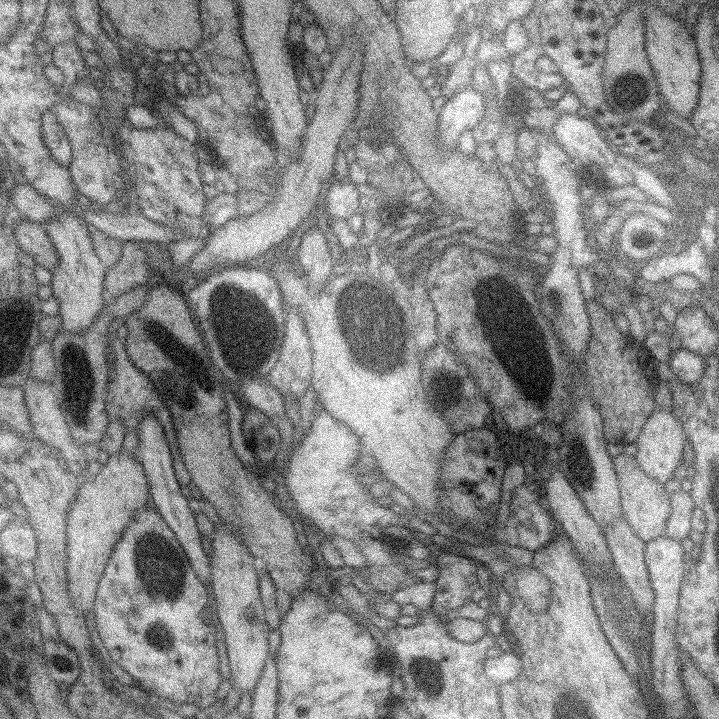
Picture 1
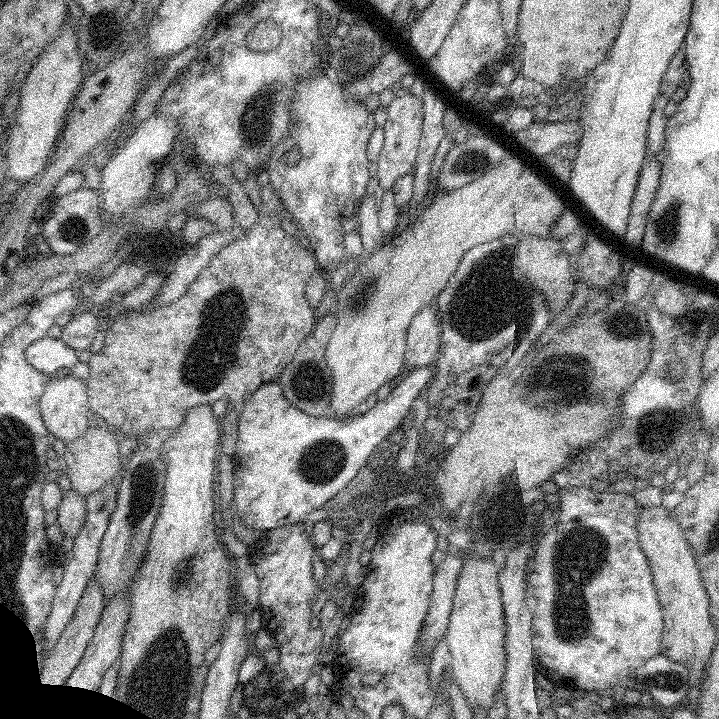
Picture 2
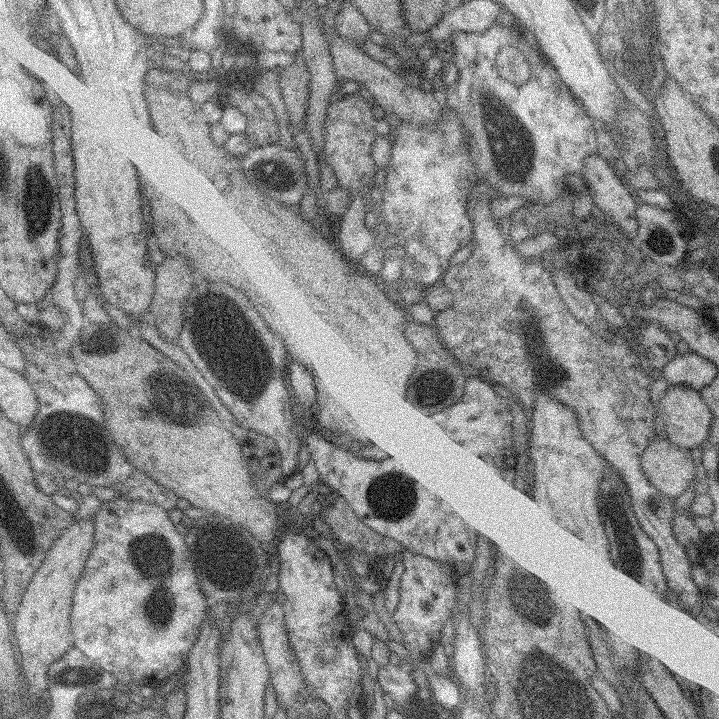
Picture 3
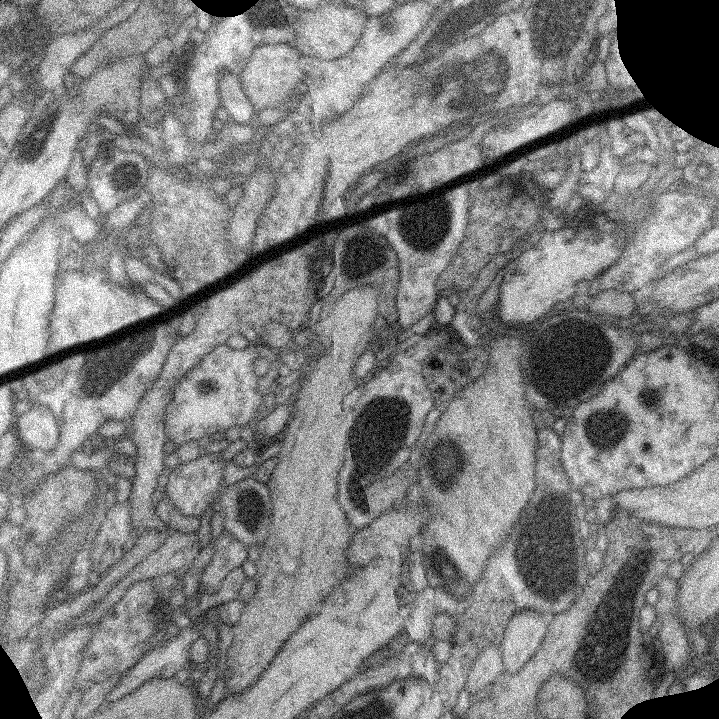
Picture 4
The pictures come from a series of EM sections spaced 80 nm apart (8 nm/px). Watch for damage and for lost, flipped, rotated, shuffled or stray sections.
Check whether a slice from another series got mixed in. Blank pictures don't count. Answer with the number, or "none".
none

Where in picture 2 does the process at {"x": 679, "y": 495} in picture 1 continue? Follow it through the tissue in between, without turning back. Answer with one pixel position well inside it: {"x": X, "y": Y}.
{"x": 70, "y": 516}

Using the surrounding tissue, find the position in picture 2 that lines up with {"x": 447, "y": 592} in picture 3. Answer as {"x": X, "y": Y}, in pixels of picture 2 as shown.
{"x": 259, "y": 564}

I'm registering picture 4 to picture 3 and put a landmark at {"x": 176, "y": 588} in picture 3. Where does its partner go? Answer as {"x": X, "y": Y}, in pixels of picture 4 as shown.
{"x": 628, "y": 391}

